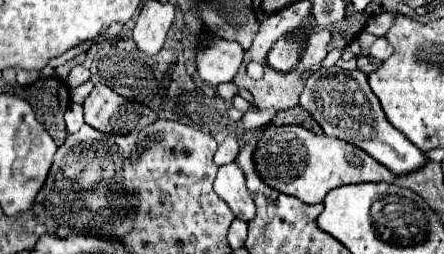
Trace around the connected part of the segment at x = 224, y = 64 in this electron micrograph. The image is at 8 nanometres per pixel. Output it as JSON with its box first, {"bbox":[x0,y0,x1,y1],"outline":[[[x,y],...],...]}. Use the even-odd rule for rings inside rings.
{"bbox":[196,38,244,86],"outline":[[[212,38],[196,50],[196,70],[200,78],[212,86],[222,82],[232,82],[240,64],[242,64],[244,50],[238,42],[228,42],[220,38]]]}

